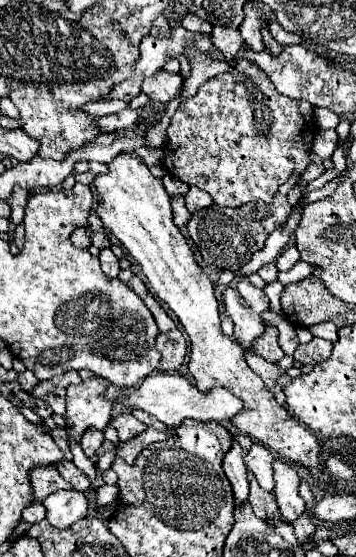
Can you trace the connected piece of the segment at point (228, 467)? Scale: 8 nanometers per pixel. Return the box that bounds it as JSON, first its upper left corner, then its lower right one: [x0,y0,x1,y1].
[222,438,248,504]

